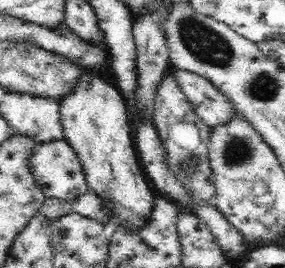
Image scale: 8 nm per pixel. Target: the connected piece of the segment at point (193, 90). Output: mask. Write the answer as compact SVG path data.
M175 71L175 75L196 114L209 127L228 118L232 105L208 79L188 71Z

